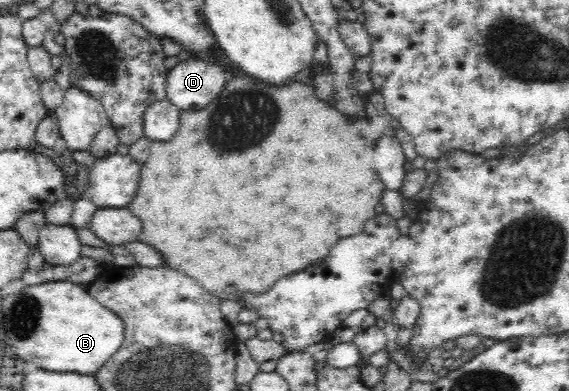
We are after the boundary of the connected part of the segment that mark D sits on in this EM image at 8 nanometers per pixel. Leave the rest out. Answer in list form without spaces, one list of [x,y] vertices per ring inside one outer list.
[[[192,57],[168,70],[164,92],[182,111],[199,111],[221,93],[225,84],[225,72],[217,64]]]

